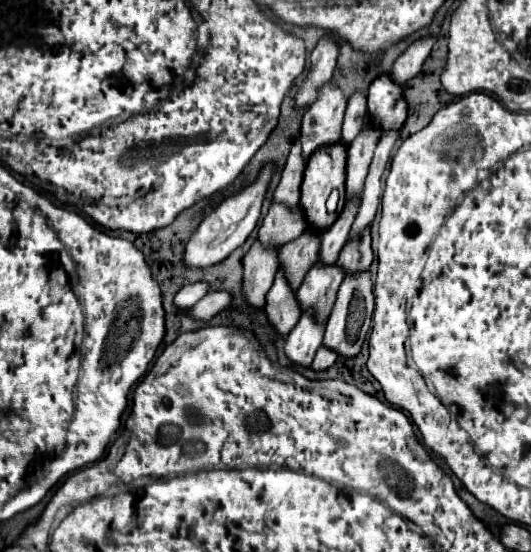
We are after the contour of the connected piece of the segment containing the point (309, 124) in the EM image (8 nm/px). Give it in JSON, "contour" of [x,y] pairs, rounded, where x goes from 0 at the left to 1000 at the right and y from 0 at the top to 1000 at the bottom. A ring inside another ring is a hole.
{"contour":[[[616,150],[605,161],[605,172],[582,201],[571,208],[567,226],[567,266],[574,292],[605,266],[631,263],[642,252],[642,216],[653,194],[653,179],[627,154]]]}

